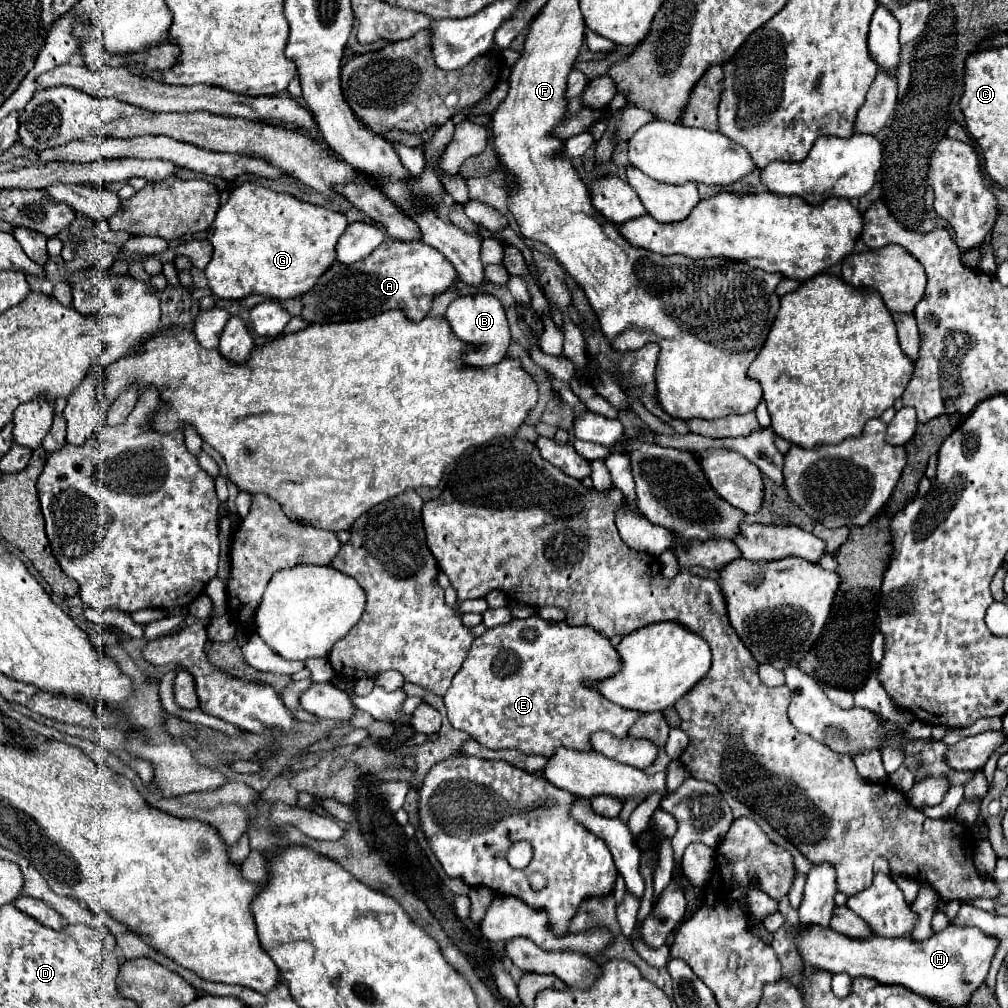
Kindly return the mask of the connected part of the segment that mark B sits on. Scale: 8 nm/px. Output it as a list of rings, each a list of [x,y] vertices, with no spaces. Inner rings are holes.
[[[478,292],[474,296],[458,296],[454,302],[450,302],[444,316],[448,318],[454,334],[462,342],[482,344],[490,350],[490,354],[466,354],[464,362],[468,362],[470,366],[492,366],[504,358],[510,344],[510,326],[508,326],[506,310],[496,296],[488,292]]]

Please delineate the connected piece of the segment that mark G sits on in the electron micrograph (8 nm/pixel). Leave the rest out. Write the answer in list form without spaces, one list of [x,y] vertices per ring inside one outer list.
[[[242,182],[232,188],[226,204],[222,204],[216,220],[212,222],[214,230],[210,228],[206,236],[206,240],[214,246],[212,260],[204,270],[210,290],[218,298],[226,300],[238,300],[248,294],[264,294],[280,300],[296,298],[308,292],[318,282],[320,274],[326,272],[328,266],[336,260],[334,246],[344,234],[346,226],[346,216],[340,212],[302,202],[290,194],[274,192],[272,188],[264,188],[254,182]]]

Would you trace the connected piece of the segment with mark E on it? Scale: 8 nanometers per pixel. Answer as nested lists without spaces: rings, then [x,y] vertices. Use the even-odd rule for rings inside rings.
[[[530,616],[526,620],[514,618],[508,624],[490,628],[474,640],[468,658],[444,694],[448,720],[454,728],[468,732],[476,742],[490,750],[514,748],[522,754],[538,754],[546,758],[550,758],[556,748],[592,752],[592,734],[608,732],[616,738],[626,738],[636,718],[640,718],[640,714],[612,704],[596,688],[586,684],[588,680],[610,678],[620,672],[620,666],[620,654],[610,644],[610,638],[596,634],[592,626],[580,628],[566,622],[546,622],[540,616]]]

